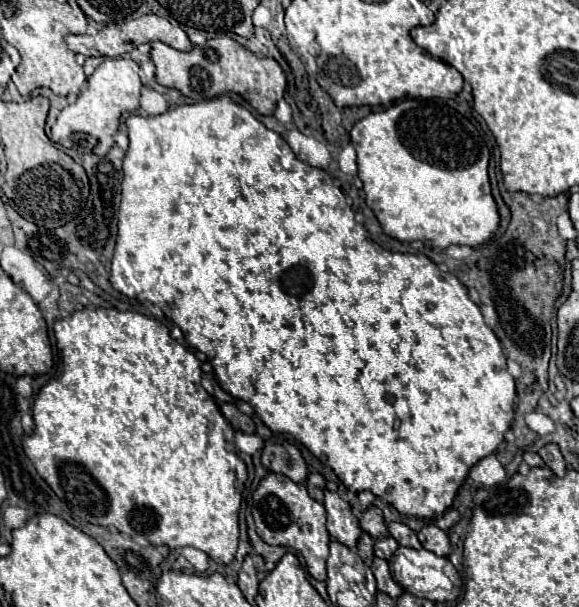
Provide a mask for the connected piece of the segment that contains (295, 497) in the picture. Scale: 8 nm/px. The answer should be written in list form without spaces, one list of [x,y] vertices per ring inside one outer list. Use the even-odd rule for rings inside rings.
[[[269,472],[259,488],[255,490],[253,494],[253,520],[255,520],[255,526],[257,526],[257,534],[261,536],[263,542],[271,544],[271,546],[287,546],[287,548],[293,548],[295,552],[299,552],[303,558],[305,558],[305,564],[307,564],[307,570],[309,574],[315,578],[315,580],[325,580],[327,578],[327,570],[325,570],[325,562],[327,562],[327,556],[329,556],[329,532],[325,528],[325,508],[323,504],[319,504],[317,500],[313,500],[309,494],[307,494],[307,488],[305,484],[295,484],[291,482],[287,476],[283,474],[275,474],[275,472]]]

